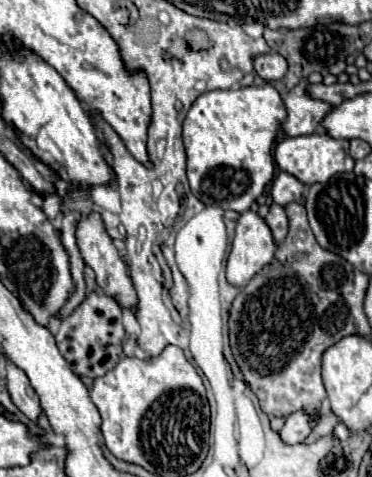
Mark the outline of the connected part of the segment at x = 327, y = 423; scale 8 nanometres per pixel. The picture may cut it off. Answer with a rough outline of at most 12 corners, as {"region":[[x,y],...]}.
{"region":[[323,413],[317,427],[303,443],[315,443],[333,431],[337,419],[333,413]]}

